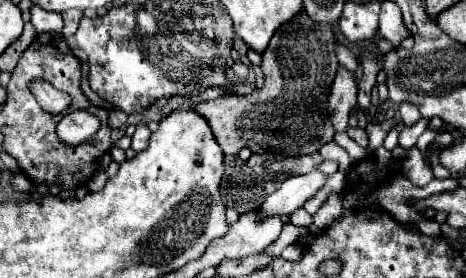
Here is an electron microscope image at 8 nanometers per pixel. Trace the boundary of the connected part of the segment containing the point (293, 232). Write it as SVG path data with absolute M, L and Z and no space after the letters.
M286 223L284 229L282 229L282 233L280 233L280 237L278 237L278 241L272 243L266 251L268 251L268 253L274 253L274 257L278 257L286 245L298 243L298 241L306 239L308 235L310 235L308 227L298 227L298 225L294 225L294 223Z

